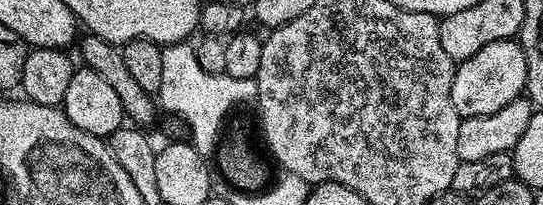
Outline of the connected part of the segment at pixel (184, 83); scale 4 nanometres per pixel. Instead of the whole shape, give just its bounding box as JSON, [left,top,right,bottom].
[156,40,256,155]

